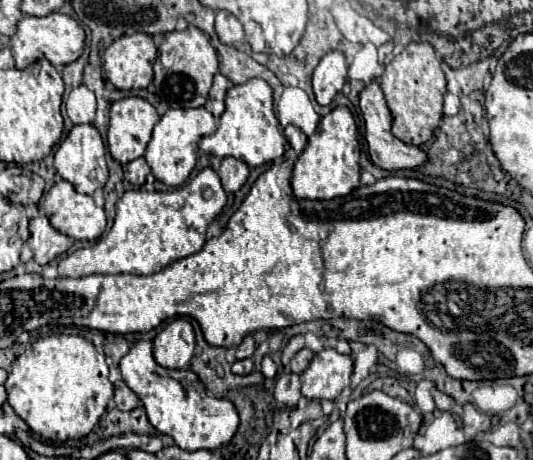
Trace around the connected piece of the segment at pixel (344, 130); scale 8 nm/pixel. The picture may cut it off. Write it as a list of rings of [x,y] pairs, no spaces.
[[[338,105],[318,123],[318,129],[308,137],[306,149],[300,153],[292,171],[292,191],[300,199],[334,199],[348,195],[360,185],[360,143],[358,127],[348,107]]]

